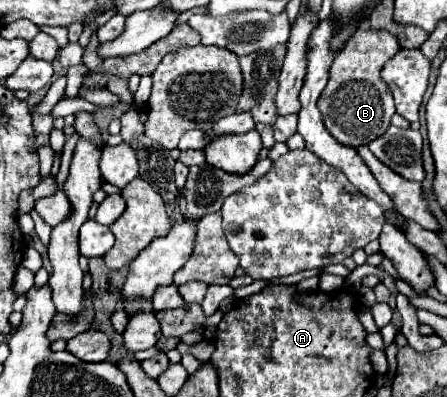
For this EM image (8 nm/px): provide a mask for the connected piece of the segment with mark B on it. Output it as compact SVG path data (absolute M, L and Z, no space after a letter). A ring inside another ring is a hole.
M360 29L360 33L356 33L356 37L352 37L352 41L348 41L348 45L344 45L344 49L334 57L328 85L318 99L318 109L322 113L324 127L342 145L368 145L388 129L390 117L396 109L388 85L380 77L380 69L398 51L400 45L390 33Z

